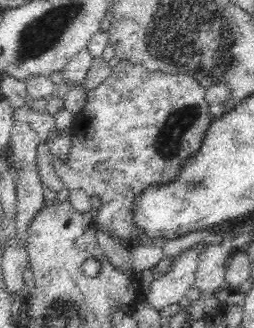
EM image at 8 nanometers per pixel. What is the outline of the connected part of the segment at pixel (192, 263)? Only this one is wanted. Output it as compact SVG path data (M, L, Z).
M186 250L180 256L172 258L172 266L168 272L156 276L144 296L152 311L162 310L164 306L170 306L182 300L195 283L195 270L202 254L204 252Z

